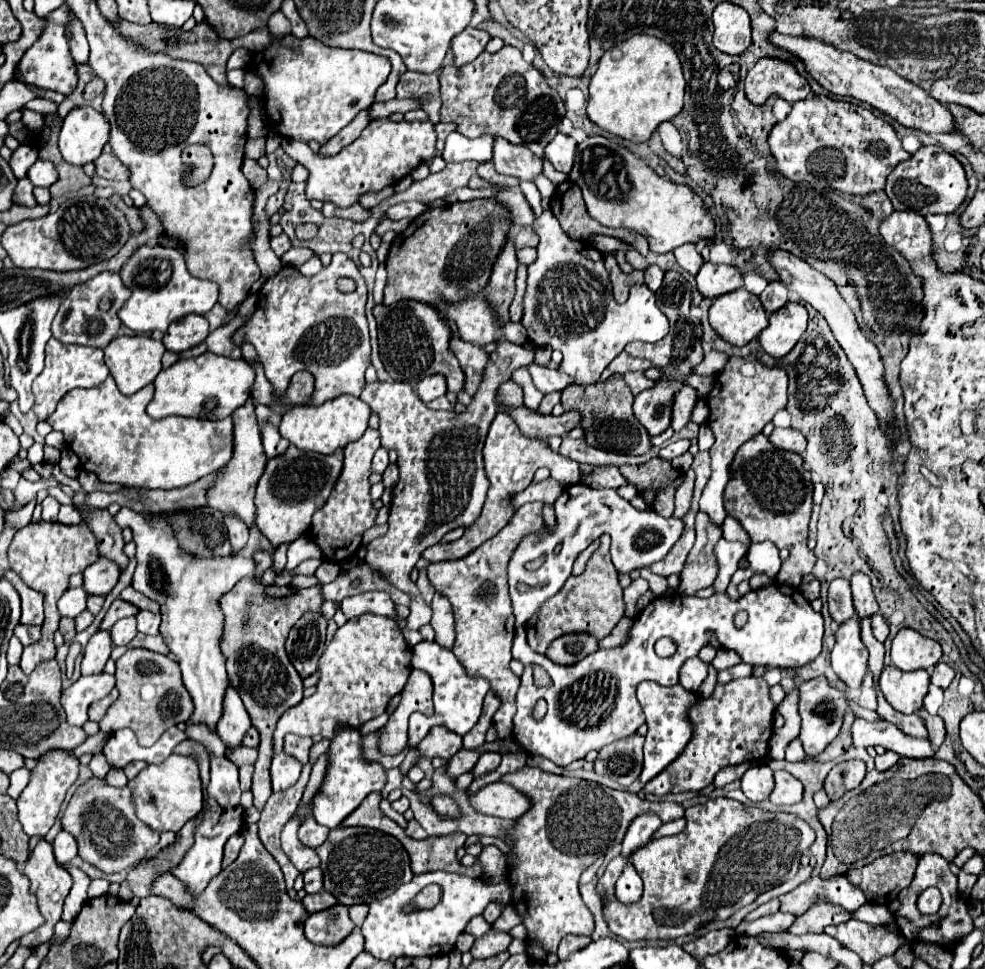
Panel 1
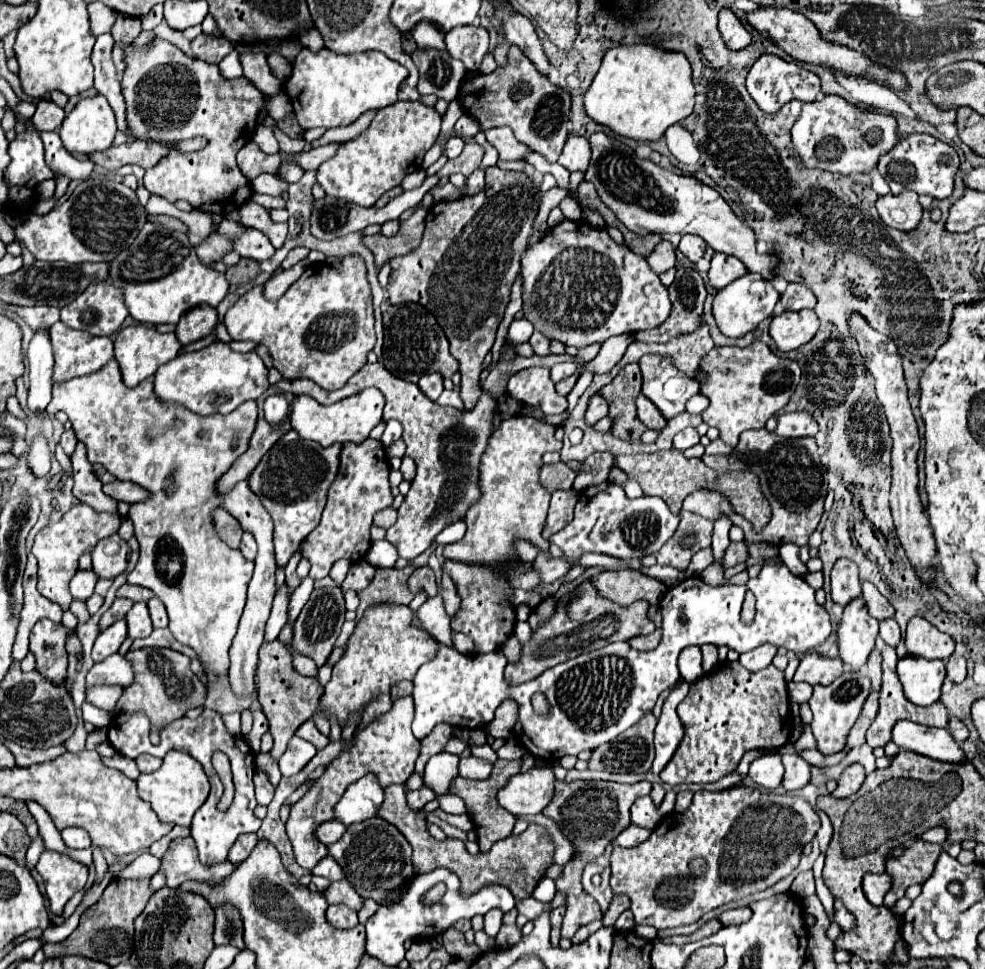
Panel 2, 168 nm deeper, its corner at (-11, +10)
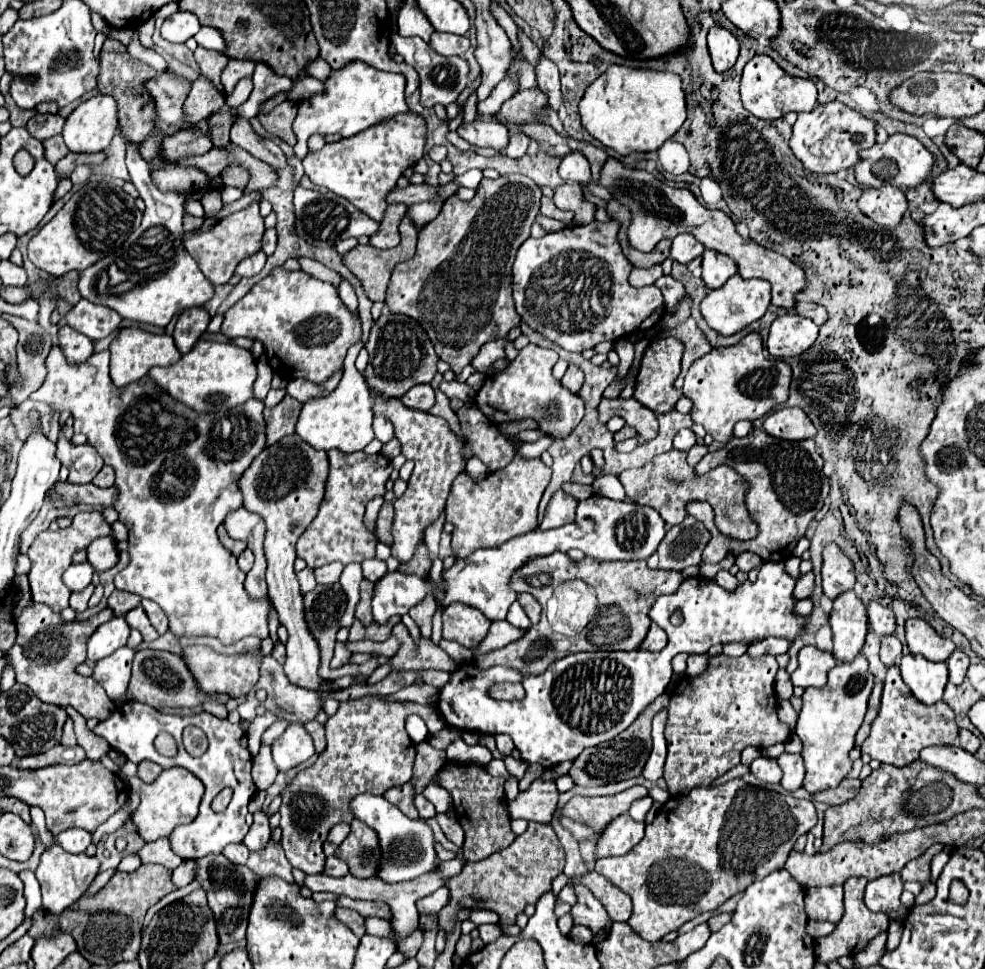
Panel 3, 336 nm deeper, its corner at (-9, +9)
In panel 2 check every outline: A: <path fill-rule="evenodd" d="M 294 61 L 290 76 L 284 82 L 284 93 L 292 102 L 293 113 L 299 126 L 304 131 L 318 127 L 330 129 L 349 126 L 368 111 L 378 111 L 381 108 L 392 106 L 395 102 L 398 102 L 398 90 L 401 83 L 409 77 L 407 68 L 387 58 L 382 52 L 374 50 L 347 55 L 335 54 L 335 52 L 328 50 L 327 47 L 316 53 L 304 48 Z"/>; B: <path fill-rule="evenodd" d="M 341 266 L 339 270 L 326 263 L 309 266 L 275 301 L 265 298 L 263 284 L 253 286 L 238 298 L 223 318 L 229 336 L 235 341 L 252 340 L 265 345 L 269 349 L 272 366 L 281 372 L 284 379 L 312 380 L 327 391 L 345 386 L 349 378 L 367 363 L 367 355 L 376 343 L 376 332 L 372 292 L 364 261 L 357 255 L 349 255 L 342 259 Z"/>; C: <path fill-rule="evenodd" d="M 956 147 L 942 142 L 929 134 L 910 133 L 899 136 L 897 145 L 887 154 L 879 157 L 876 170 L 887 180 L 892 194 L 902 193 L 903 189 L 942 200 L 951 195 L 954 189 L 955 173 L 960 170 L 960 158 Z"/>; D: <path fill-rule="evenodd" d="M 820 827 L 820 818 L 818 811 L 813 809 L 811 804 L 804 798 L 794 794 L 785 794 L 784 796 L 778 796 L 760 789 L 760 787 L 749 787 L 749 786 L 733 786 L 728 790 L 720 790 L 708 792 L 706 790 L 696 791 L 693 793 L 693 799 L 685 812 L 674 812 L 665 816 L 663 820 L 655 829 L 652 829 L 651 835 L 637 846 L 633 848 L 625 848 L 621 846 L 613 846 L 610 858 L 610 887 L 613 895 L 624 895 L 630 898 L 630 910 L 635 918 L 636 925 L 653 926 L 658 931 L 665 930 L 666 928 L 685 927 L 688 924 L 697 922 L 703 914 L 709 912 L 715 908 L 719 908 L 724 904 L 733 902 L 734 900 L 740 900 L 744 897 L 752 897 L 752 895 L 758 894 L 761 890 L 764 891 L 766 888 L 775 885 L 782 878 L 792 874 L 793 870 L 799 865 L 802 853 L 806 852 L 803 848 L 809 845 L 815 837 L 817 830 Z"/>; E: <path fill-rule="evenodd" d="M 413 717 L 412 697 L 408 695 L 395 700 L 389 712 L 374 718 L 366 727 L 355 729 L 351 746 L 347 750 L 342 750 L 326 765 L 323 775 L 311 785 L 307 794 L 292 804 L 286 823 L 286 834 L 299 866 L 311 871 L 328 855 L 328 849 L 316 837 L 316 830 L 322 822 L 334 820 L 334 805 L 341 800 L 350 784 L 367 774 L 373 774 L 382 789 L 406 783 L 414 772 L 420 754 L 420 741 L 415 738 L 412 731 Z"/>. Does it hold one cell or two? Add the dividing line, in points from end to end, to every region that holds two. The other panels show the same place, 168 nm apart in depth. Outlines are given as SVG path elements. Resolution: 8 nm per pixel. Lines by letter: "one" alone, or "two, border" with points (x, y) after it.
A: one
B: one
C: one
D: one
E: one

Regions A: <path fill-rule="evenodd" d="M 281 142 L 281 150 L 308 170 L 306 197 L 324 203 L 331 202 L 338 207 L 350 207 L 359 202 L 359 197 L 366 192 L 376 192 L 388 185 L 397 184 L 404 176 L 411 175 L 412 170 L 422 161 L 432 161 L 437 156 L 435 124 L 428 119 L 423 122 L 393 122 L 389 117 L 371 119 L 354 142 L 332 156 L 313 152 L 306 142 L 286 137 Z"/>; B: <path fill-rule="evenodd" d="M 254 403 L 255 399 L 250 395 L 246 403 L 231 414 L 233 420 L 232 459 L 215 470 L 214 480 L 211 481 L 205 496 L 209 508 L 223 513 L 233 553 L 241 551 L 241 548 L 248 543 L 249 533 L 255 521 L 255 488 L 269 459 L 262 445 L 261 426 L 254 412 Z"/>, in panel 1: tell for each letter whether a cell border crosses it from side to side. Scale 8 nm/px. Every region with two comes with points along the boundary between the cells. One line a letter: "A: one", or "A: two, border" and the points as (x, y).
A: one
B: two, border (223, 515), (227, 512), (235, 514), (250, 527)

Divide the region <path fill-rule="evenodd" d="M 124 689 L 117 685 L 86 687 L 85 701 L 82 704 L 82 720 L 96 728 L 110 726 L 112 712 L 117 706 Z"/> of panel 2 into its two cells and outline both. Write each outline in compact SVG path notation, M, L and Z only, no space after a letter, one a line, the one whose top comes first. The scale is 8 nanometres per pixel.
M99 685L86 687L85 701L106 712L112 713L121 698L124 689L117 685Z
M84 701L82 704L82 720L90 722L96 728L105 728L110 726L112 713L106 712Z

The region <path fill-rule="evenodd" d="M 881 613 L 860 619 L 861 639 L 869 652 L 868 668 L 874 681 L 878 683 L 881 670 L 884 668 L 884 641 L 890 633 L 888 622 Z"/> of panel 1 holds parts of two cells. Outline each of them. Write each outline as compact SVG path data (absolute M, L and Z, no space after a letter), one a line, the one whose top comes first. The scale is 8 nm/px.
M876 613L871 617L872 632L875 639L884 642L890 633L888 622L881 613Z
M871 617L860 619L861 639L869 652L868 668L871 671L874 681L878 683L881 670L884 668L883 660L885 646L873 636Z

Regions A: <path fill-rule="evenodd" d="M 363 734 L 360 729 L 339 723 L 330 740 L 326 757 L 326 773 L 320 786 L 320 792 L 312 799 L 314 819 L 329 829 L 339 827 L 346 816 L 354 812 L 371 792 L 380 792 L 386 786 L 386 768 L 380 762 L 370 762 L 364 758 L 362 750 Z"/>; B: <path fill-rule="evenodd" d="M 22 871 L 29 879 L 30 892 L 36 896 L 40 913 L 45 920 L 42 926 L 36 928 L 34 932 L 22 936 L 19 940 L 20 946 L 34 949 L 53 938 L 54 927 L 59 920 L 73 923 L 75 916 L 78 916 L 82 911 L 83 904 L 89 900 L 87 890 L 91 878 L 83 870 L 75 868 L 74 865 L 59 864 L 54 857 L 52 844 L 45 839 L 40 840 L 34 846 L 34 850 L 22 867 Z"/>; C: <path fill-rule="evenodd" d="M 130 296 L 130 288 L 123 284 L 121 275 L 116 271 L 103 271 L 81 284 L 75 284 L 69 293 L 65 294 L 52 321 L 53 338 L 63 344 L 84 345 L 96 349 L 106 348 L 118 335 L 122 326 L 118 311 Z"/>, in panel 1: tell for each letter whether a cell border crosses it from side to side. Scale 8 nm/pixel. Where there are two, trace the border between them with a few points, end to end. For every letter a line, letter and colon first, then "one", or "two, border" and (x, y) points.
A: one
B: two, border (65, 865), (64, 867), (71, 875), (72, 884), (62, 904), (61, 918)
C: one

